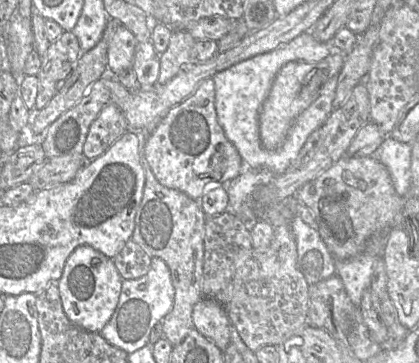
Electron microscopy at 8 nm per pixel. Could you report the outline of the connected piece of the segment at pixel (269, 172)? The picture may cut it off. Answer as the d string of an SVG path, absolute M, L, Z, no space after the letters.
M279 46L272 51L258 54L213 76L218 122L227 139L235 146L243 161L241 174L229 183L223 184L229 197L229 210L227 211L231 211L234 214L241 214L242 205L259 187L268 184L290 168L297 159L309 135L322 126L333 110L338 75L328 80L317 99L297 116L283 145L279 149L270 151L262 146L259 132L260 109L279 70L286 63L295 60L282 60L282 57L276 57L269 61L264 61L260 60L260 57L273 53L288 53L282 48Z

